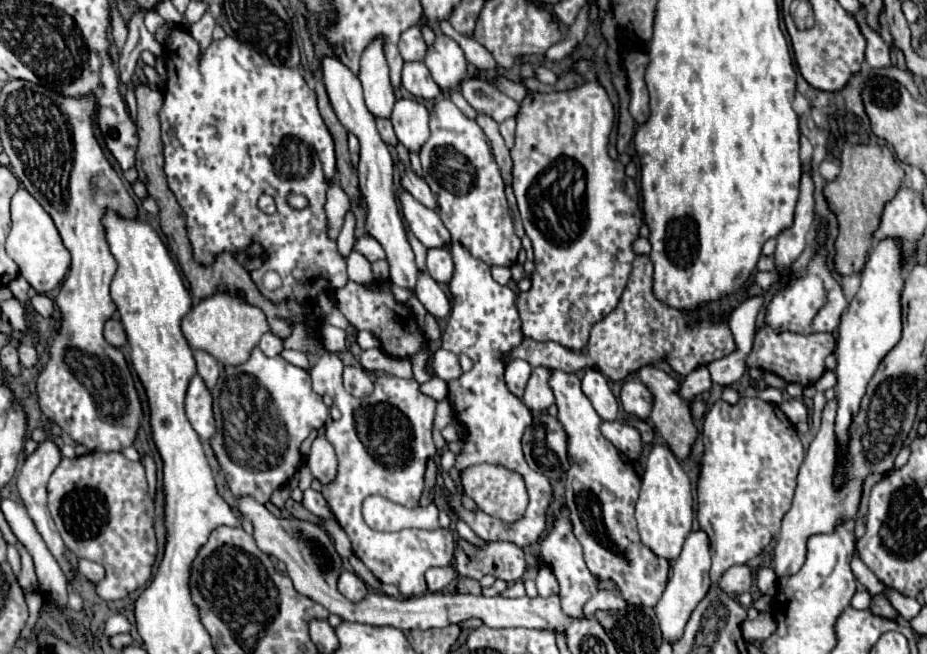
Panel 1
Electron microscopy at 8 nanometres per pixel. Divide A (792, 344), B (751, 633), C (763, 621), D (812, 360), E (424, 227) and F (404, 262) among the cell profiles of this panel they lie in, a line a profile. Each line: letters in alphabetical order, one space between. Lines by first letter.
A D
B C
E
F

